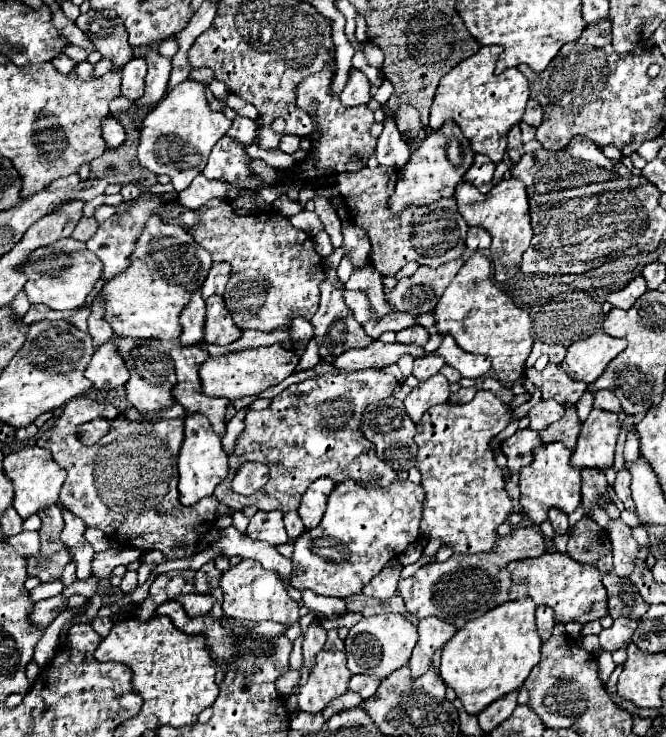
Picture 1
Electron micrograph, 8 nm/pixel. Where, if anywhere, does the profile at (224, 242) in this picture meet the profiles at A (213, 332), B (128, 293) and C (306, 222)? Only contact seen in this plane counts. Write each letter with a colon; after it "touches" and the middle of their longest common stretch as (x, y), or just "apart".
A: touches (230, 315)
B: touches (198, 244)
C: touches (299, 228)

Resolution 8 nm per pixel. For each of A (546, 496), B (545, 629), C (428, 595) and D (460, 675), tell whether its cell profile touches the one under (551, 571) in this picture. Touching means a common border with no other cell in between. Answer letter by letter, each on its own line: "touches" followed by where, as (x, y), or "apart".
A: apart
B: touches (550, 608)
C: touches (520, 559)
D: touches (530, 598)

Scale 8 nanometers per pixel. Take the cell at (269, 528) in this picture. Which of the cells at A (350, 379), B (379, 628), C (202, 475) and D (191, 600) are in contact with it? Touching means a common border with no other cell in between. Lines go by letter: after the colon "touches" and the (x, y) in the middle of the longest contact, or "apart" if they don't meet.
A: touches (272, 510)
B: apart
C: apart
D: apart

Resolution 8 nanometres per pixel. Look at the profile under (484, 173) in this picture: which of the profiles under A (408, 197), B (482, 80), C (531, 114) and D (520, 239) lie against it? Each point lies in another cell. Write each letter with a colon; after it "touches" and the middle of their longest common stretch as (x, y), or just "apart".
A: touches (469, 166)
B: touches (488, 156)
C: apart
D: touches (478, 188)

